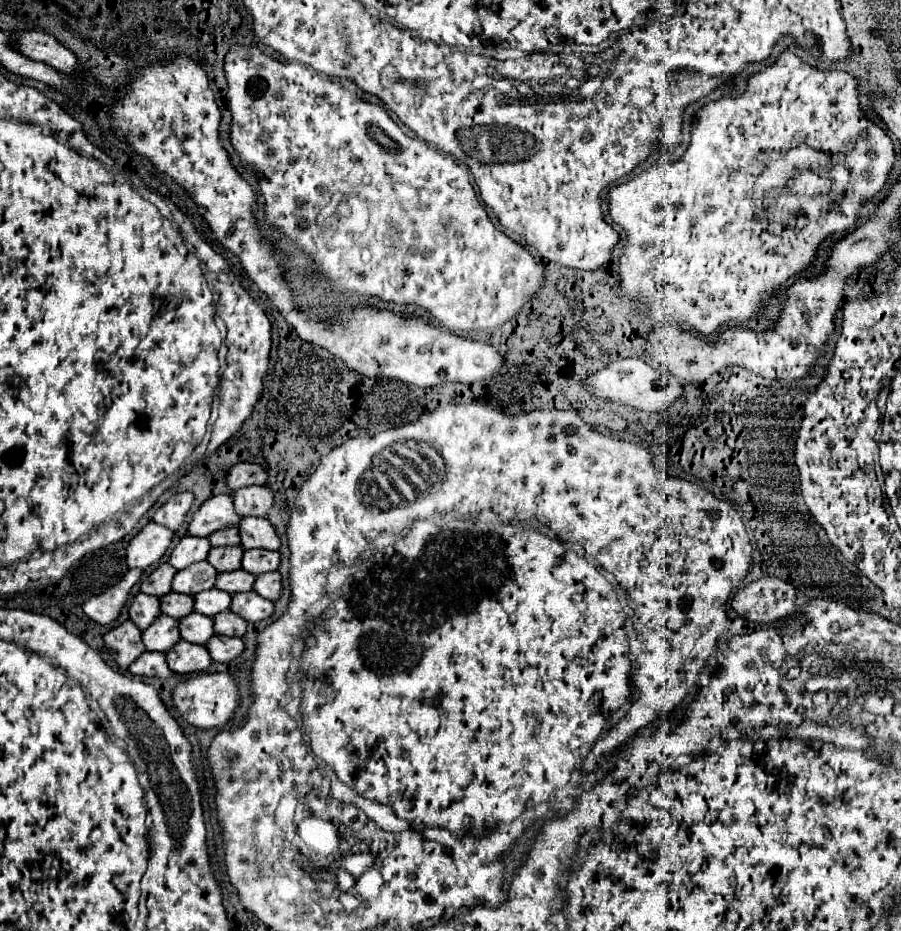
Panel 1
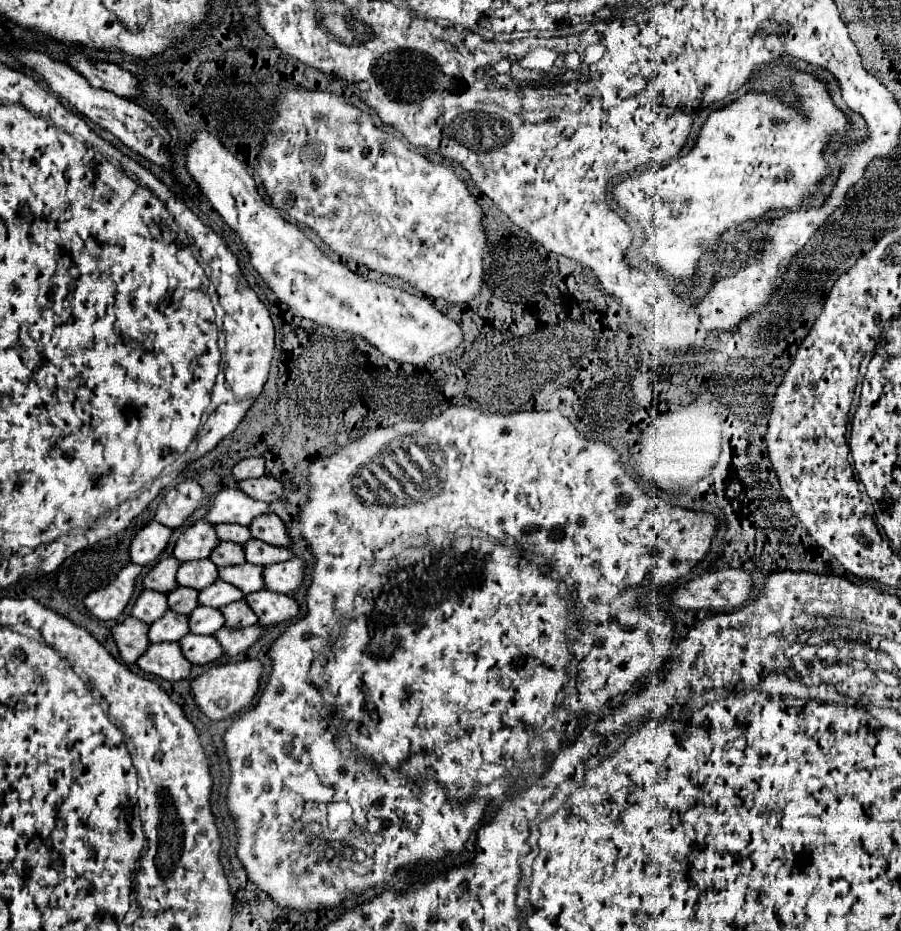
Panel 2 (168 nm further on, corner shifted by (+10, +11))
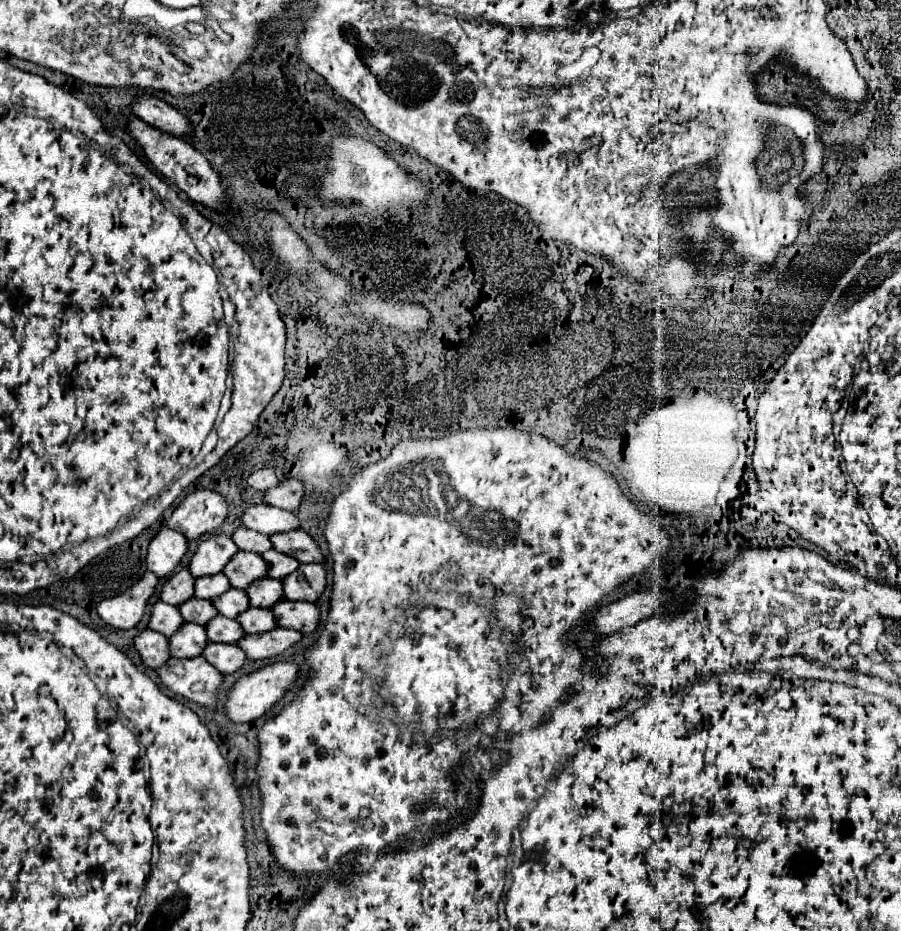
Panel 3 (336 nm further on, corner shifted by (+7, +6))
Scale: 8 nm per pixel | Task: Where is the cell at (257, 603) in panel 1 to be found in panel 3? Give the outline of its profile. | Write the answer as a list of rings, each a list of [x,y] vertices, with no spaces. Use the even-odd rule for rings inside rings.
[[[282,600],[276,606],[272,606],[272,612],[278,626],[292,628],[302,634],[312,634],[320,624],[320,608],[312,602]]]

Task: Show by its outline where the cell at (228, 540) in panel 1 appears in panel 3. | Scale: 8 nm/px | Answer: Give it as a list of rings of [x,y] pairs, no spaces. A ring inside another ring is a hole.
[[[238,528],[232,534],[232,540],[236,542],[236,546],[240,550],[248,550],[248,552],[256,552],[256,554],[264,554],[266,550],[272,548],[272,542],[268,536],[254,532],[254,530],[248,530],[248,528]]]

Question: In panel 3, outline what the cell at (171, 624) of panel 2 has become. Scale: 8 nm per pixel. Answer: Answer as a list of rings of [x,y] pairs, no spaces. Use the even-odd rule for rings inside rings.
[[[182,624],[182,628],[170,638],[170,652],[176,658],[196,658],[202,656],[208,644],[206,630],[198,624]]]

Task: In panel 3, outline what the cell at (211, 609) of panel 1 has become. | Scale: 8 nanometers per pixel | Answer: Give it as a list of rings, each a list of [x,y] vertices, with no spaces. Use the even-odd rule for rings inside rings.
[[[230,588],[228,592],[224,592],[218,598],[212,598],[212,604],[226,618],[238,618],[238,614],[250,606],[246,592],[236,590],[236,588]]]

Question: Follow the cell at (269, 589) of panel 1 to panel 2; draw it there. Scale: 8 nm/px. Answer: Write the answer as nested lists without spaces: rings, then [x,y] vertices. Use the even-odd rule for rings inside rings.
[[[289,559],[277,565],[265,565],[265,587],[275,593],[291,595],[303,581],[303,561]]]

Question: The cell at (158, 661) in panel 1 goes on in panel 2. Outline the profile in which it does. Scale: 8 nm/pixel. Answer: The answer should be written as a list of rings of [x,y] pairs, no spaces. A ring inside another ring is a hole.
[[[157,643],[149,645],[149,649],[139,657],[137,667],[145,673],[153,673],[163,679],[179,681],[189,677],[191,663],[181,655],[177,643]]]

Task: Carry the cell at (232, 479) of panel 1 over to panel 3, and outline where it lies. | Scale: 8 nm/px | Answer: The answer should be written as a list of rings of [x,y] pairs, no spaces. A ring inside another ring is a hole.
[[[262,468],[262,470],[248,476],[248,484],[258,492],[266,492],[266,490],[278,486],[280,478],[276,476],[276,472],[272,468]]]

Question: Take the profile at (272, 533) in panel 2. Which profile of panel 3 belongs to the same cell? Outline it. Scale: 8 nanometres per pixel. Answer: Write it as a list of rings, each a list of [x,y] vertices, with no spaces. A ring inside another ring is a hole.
[[[302,528],[284,532],[284,534],[274,534],[274,536],[270,536],[270,542],[274,544],[276,550],[280,550],[280,552],[292,556],[292,558],[296,558],[302,564],[324,562],[324,554],[320,552],[318,544]]]

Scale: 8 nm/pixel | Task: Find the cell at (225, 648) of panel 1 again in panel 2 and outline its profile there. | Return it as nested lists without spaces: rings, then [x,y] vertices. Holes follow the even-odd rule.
[[[253,625],[253,627],[221,627],[213,637],[223,647],[223,653],[233,657],[247,651],[257,641],[259,635],[261,635],[261,629]]]

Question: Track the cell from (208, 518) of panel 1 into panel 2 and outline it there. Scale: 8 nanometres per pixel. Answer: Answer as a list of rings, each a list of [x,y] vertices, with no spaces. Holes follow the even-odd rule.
[[[221,489],[213,497],[211,509],[205,513],[205,521],[217,525],[217,523],[239,523],[249,525],[253,517],[267,513],[269,505],[255,501],[247,497],[239,489]]]

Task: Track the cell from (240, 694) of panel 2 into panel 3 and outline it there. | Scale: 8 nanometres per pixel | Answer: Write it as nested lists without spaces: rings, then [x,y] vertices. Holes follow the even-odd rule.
[[[274,662],[270,666],[264,666],[248,676],[242,676],[228,692],[228,704],[226,714],[232,722],[254,722],[262,718],[282,696],[296,684],[298,680],[298,664],[294,662]]]

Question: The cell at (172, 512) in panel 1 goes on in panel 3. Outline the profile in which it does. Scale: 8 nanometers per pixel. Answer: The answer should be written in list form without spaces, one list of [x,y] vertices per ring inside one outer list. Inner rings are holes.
[[[196,490],[182,500],[166,524],[188,540],[196,540],[204,534],[216,532],[226,522],[226,516],[228,502],[224,496],[212,490]]]

